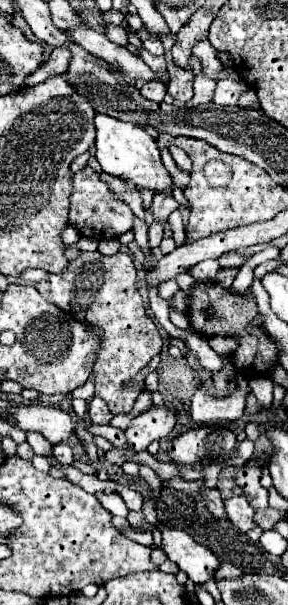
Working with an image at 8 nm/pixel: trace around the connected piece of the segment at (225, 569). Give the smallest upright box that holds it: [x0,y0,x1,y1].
[213,558,243,582]

